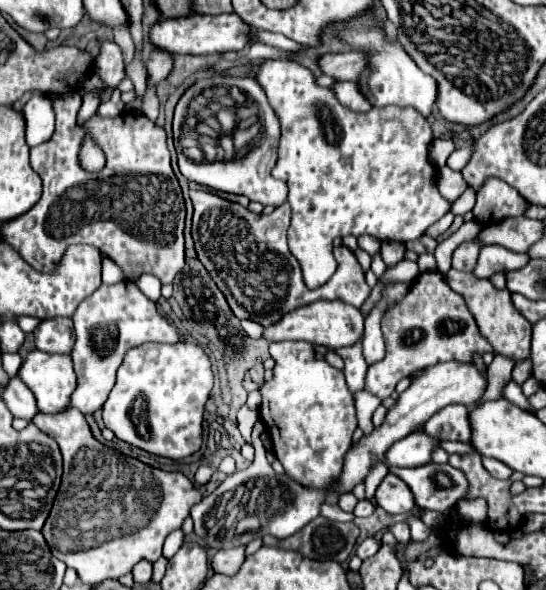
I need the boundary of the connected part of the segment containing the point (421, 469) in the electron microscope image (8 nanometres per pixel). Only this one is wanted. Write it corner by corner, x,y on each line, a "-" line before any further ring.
430,462
416,468
388,466
388,470
408,484
416,506
422,510
446,512
456,506
456,500
460,500
468,490
466,476
450,464

